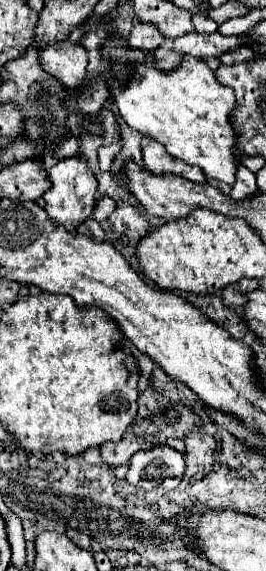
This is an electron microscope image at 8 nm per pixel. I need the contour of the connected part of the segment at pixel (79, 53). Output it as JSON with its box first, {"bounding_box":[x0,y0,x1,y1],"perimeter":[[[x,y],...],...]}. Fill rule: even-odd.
{"bounding_box":[41,41,87,89],"perimeter":[[[61,41],[41,47],[43,69],[57,77],[65,87],[77,89],[85,83],[87,73],[87,51],[79,43]]]}

